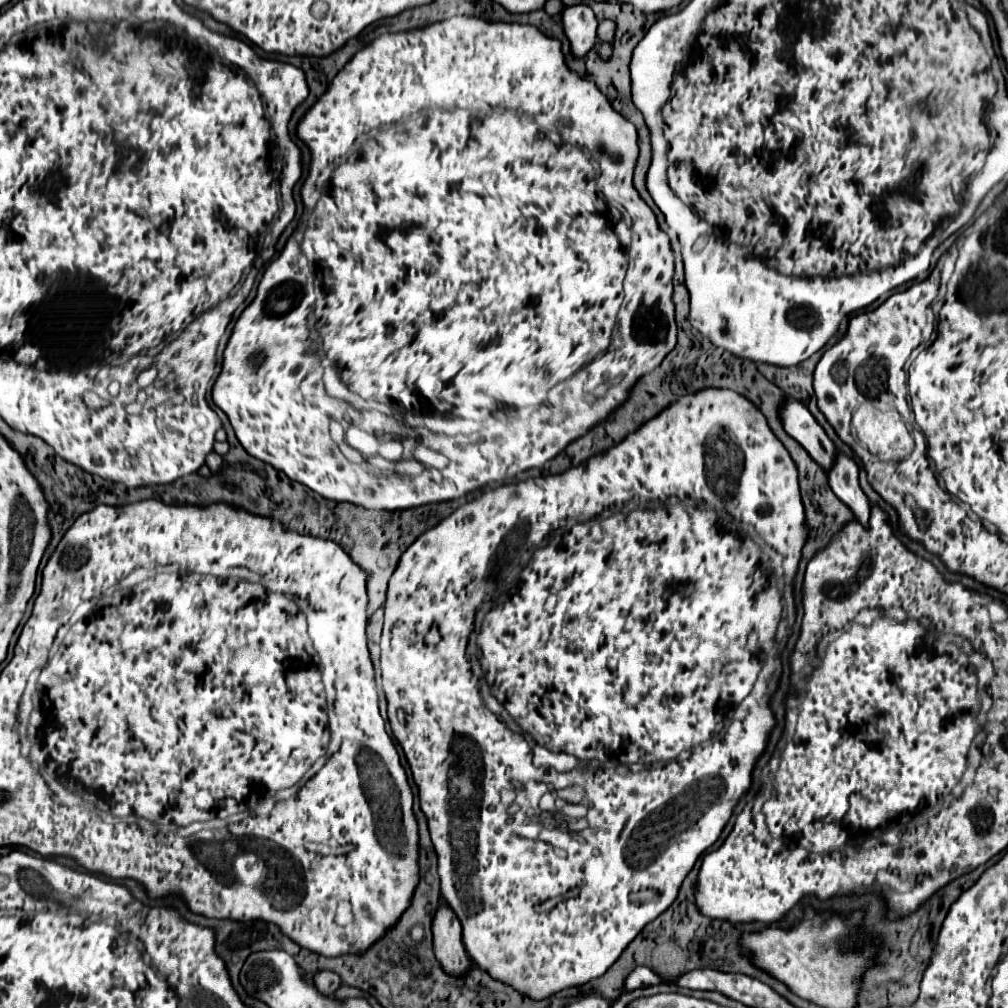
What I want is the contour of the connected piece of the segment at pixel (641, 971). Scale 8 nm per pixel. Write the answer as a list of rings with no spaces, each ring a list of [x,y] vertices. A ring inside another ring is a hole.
[[[645,966],[645,968],[635,968],[635,972],[631,972],[631,976],[627,976],[625,988],[627,988],[627,992],[631,992],[641,986],[651,986],[651,984],[661,984],[661,982],[665,982],[665,980],[661,976],[657,976],[651,968]]]

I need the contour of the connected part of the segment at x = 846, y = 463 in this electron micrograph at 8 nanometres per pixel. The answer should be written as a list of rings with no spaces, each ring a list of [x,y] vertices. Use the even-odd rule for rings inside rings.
[[[839,454],[835,460],[835,466],[829,470],[829,486],[835,492],[835,496],[851,508],[855,514],[855,520],[867,528],[869,524],[869,512],[871,502],[867,500],[865,492],[859,486],[859,468],[857,464],[847,458],[845,454]]]

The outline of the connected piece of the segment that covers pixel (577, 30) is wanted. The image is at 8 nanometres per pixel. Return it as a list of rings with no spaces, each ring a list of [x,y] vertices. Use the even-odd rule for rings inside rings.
[[[587,4],[567,6],[561,12],[561,22],[575,56],[585,56],[597,42],[597,18]]]

